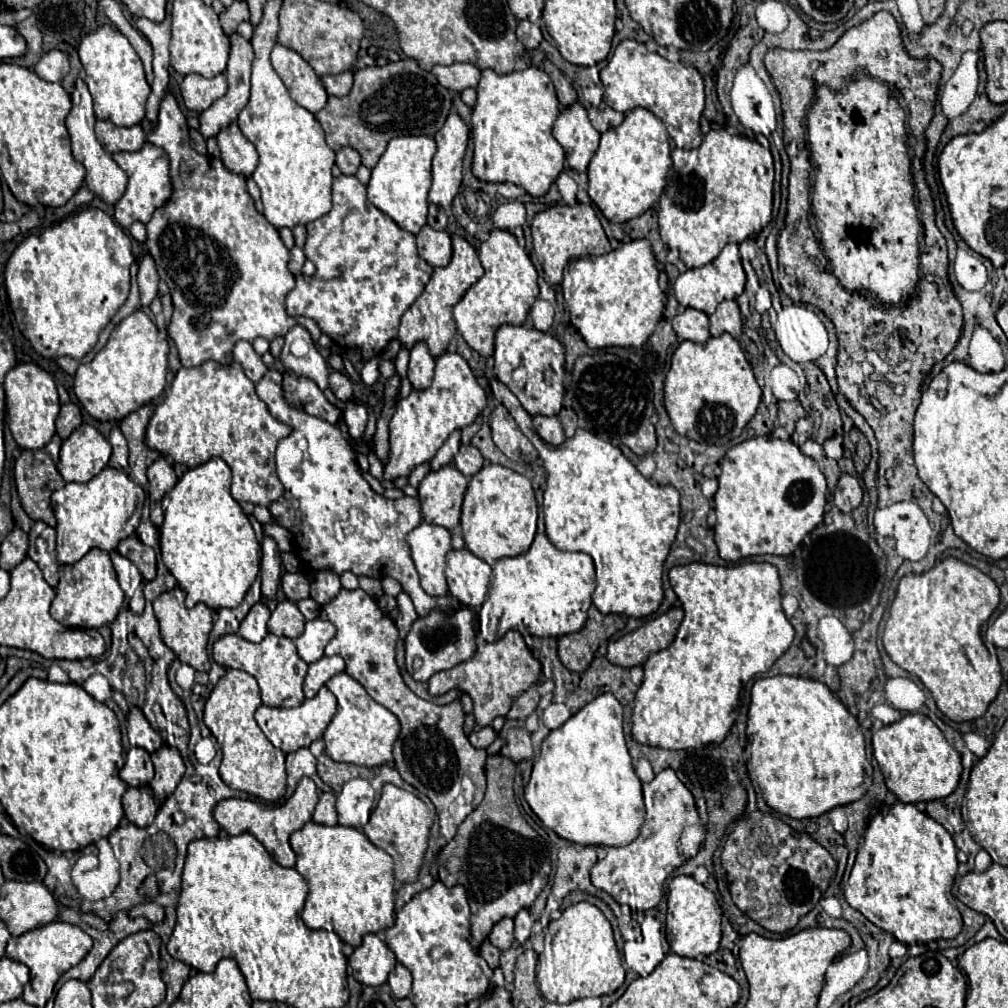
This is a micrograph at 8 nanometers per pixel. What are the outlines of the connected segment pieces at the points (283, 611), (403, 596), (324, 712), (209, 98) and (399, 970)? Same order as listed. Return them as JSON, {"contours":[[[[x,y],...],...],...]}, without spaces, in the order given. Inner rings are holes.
{"contours":[[[[289,600],[279,602],[277,608],[273,610],[269,622],[267,622],[267,630],[271,634],[275,634],[275,636],[287,636],[287,638],[297,638],[303,632],[303,626],[305,626],[303,614]]],[[[407,592],[399,594],[399,634],[401,640],[409,634],[412,624],[418,618],[414,605]]],[[[323,686],[315,698],[311,700],[305,700],[301,706],[297,708],[271,708],[271,706],[259,706],[257,712],[255,712],[255,720],[259,724],[259,728],[263,730],[263,734],[267,736],[267,740],[283,750],[285,754],[289,752],[295,752],[299,748],[307,748],[313,740],[321,738],[327,724],[331,722],[331,718],[335,716],[335,710],[337,710],[337,700],[335,696]]],[[[187,74],[181,82],[183,104],[193,112],[203,112],[217,98],[221,98],[225,92],[227,92],[227,80],[223,74],[219,74],[215,78],[205,78],[199,74]]],[[[397,962],[395,970],[389,974],[389,986],[391,986],[395,998],[407,998],[409,996],[409,992],[411,992],[411,972],[401,962]]]]}

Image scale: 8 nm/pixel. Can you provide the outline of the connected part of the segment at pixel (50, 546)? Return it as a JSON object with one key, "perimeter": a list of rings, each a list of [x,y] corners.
{"perimeter":[[[35,522],[29,532],[29,550],[27,556],[37,562],[43,572],[43,578],[51,588],[59,580],[59,564],[56,560],[56,531],[45,522]]]}

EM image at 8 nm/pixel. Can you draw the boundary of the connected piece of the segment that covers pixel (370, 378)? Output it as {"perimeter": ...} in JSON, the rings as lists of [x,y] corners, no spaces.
{"perimeter":[[[373,356],[371,360],[365,362],[363,370],[361,370],[361,380],[367,384],[367,386],[373,386],[375,380],[379,378],[379,370],[377,370],[377,364],[379,364],[379,356]]]}

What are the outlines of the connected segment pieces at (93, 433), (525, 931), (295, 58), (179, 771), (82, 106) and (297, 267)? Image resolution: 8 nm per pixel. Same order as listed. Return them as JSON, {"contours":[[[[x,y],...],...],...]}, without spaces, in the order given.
{"contours":[[[[81,424],[61,446],[57,470],[65,482],[89,482],[109,462],[111,444],[89,424]]],[[[527,908],[519,910],[513,920],[515,920],[515,938],[523,944],[531,936],[531,926],[533,926],[533,920],[529,916],[529,910]]],[[[275,44],[271,52],[271,64],[273,70],[281,76],[293,100],[305,110],[315,114],[327,104],[329,96],[321,78],[313,72],[309,62],[301,54],[281,44]]],[[[163,744],[157,752],[151,754],[155,764],[155,778],[151,780],[151,790],[159,802],[163,802],[179,784],[181,776],[185,774],[185,764],[177,748]]],[[[79,76],[75,80],[75,90],[71,94],[71,100],[73,100],[73,110],[69,112],[67,116],[67,130],[69,130],[69,136],[71,136],[71,148],[73,148],[73,156],[85,166],[87,174],[85,174],[85,184],[89,190],[93,190],[97,196],[101,196],[107,204],[115,204],[123,192],[125,192],[125,186],[127,186],[127,174],[117,166],[117,162],[111,158],[109,152],[103,150],[103,146],[97,142],[95,138],[95,132],[93,132],[93,126],[95,126],[95,114],[93,114],[93,100],[91,100],[91,94],[89,94],[89,88],[87,84],[83,82],[83,78]]],[[[293,248],[291,250],[291,260],[289,260],[289,270],[291,270],[291,274],[295,274],[295,276],[299,276],[301,274],[301,268],[303,268],[303,264],[305,264],[305,254],[303,254],[303,250],[301,248]]]]}

